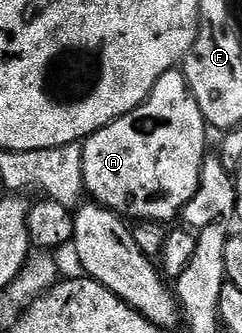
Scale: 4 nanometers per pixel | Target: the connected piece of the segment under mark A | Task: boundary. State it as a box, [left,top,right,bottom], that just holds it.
[81,68,207,223]

